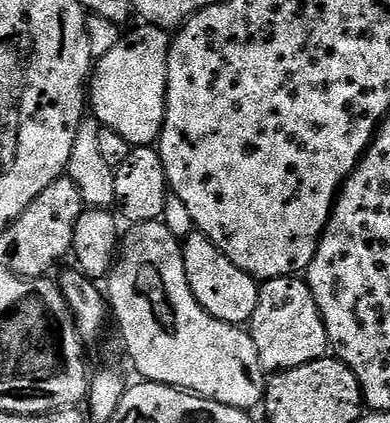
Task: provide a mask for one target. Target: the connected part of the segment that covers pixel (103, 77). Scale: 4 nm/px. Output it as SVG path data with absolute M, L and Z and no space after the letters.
M147 23L131 29L95 62L90 74L90 113L103 128L118 131L133 147L155 146L166 115L170 33Z

